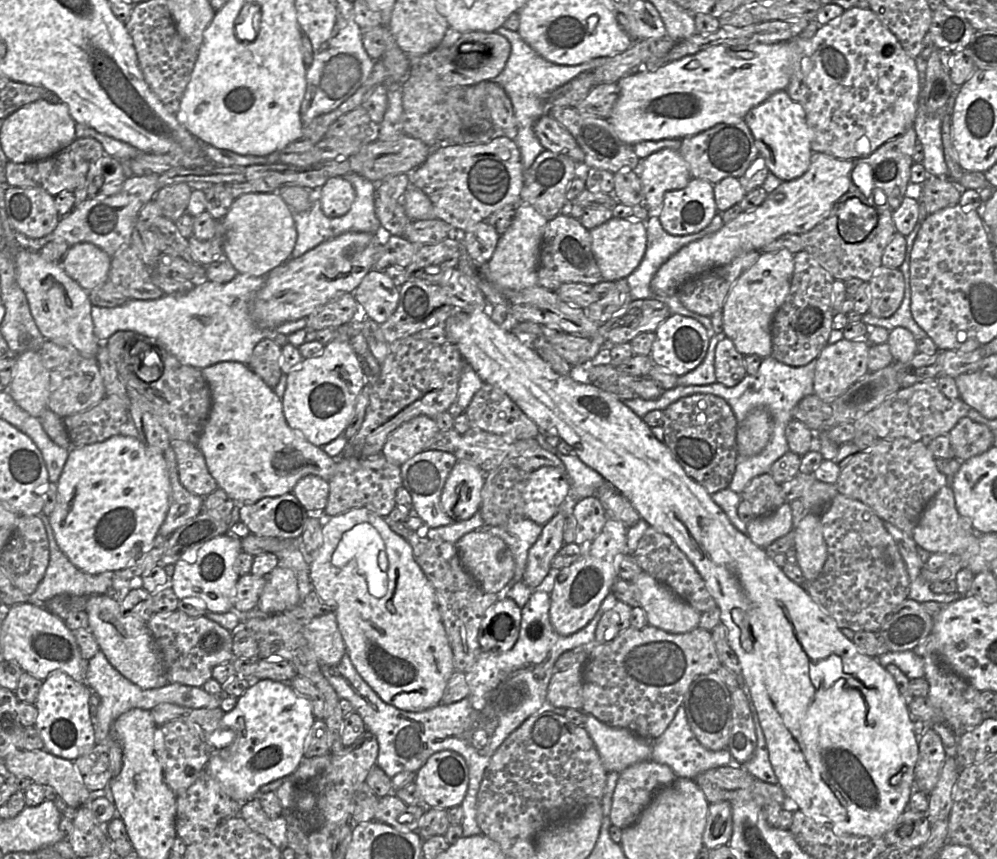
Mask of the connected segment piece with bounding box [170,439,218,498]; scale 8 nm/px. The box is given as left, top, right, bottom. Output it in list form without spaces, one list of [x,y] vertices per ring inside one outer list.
[[[170,439],[170,446],[176,456],[179,480],[188,492],[205,498],[218,488],[203,453],[195,444]]]

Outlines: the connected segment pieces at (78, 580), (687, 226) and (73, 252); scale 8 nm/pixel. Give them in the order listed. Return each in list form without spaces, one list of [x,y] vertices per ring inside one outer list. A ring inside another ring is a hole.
[[[37,515],[43,522],[49,542],[49,563],[43,579],[29,596],[28,603],[40,605],[58,594],[76,596],[107,595],[113,587],[114,572],[92,575],[79,570],[56,543],[49,517]]]
[[[692,178],[685,188],[665,194],[658,218],[667,233],[683,236],[702,231],[717,213],[713,184]]]
[[[92,243],[70,246],[63,258],[65,272],[85,291],[90,291],[108,280],[112,258]]]

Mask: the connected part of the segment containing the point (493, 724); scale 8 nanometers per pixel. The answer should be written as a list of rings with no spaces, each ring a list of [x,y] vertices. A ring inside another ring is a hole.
[[[539,589],[533,590],[526,605],[521,608],[520,634],[515,645],[500,655],[481,651],[476,663],[465,673],[468,695],[458,702],[447,705],[439,703],[422,712],[404,711],[384,702],[361,677],[347,653],[338,665],[320,664],[320,669],[338,697],[352,704],[366,730],[377,738],[379,751],[376,765],[390,778],[403,771],[416,773],[432,754],[439,751],[451,750],[465,759],[469,785],[461,804],[462,836],[475,836],[482,833],[477,823],[477,794],[492,756],[526,719],[547,706],[547,688],[555,672],[556,660],[566,651],[596,643],[598,622],[617,601],[610,592],[585,627],[572,635],[561,636],[550,622],[549,594]]]

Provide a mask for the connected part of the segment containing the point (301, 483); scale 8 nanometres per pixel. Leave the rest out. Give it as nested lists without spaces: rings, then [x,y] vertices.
[[[306,475],[296,483],[293,494],[306,511],[323,510],[328,503],[329,481],[316,475]]]

